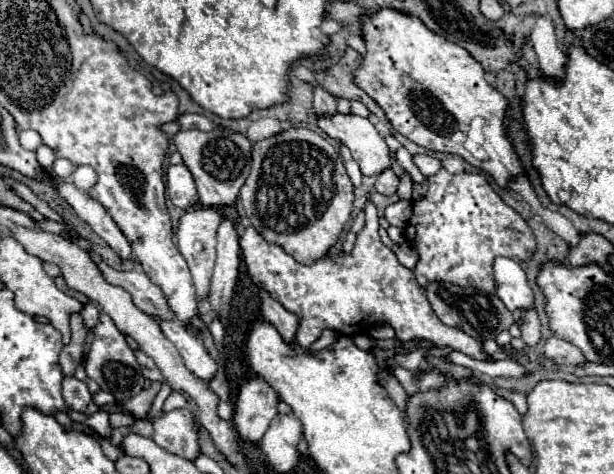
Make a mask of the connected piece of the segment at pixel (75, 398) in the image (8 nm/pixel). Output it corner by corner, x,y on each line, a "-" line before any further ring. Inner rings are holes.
66,376
62,380
62,396
64,396
66,406
76,412
86,412
90,400
92,400
88,386
74,376

